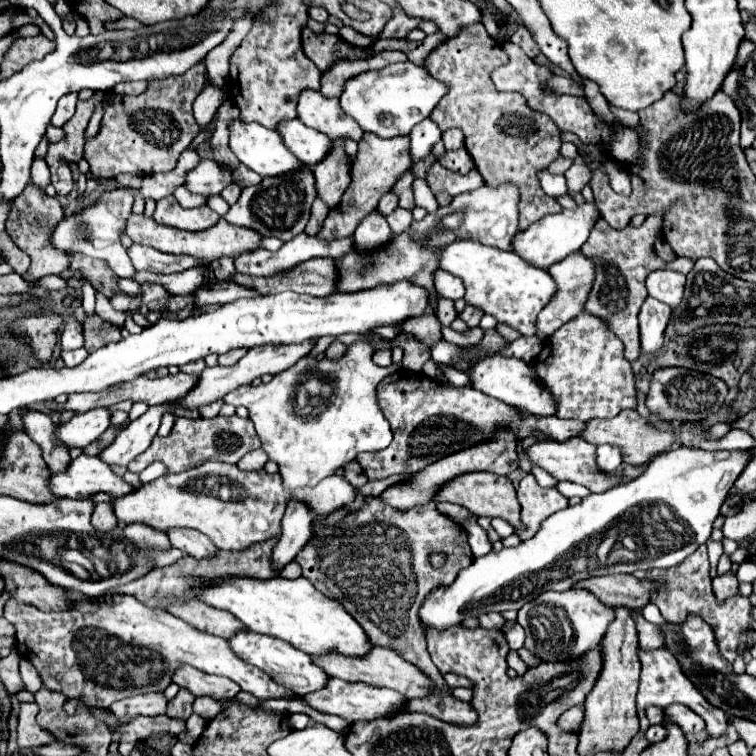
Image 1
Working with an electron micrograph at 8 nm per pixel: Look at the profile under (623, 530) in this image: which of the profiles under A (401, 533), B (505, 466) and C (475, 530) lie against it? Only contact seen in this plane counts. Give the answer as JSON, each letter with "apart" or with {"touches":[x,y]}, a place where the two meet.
{"A":{"touches":[433,589]},"B":"apart","C":{"touches":[484,554]}}

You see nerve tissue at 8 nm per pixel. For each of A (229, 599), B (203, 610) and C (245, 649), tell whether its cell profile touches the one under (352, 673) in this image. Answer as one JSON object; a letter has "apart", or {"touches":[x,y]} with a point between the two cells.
{"A":{"touches":[344,655]},"B":"apart","C":{"touches":[320,667]}}

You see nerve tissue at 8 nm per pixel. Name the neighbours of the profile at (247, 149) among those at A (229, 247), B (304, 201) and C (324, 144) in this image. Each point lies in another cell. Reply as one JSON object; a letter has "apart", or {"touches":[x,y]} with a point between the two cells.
{"A":"apart","B":{"touches":[284,174]},"C":{"touches":[289,149]}}

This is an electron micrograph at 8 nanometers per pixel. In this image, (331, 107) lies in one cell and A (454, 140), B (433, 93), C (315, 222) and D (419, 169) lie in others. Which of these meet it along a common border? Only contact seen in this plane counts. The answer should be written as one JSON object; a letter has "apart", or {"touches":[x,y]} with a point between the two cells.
{"A":"apart","B":{"touches":[350,115]},"C":"apart","D":"apart"}

